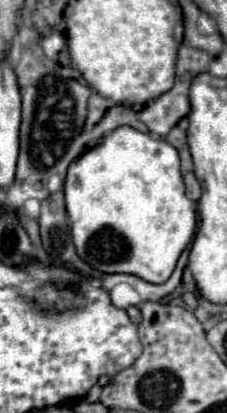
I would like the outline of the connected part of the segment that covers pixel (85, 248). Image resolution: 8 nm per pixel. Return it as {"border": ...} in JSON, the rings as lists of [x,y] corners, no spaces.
{"border":[[[130,126],[116,128],[104,136],[100,146],[94,146],[76,158],[68,168],[64,192],[78,256],[106,274],[126,272],[140,276],[146,282],[162,284],[170,278],[170,272],[174,272],[178,256],[192,242],[196,232],[196,204],[184,192],[176,148]]]}

